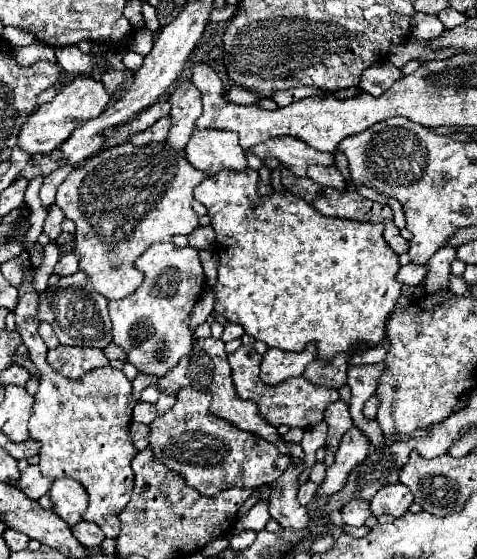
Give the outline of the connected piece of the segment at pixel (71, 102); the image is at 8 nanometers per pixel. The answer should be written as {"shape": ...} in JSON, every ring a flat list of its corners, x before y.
{"shape":[[78,75,74,81,64,85,50,103,40,105,34,111,34,115,28,117,28,121,22,125,22,129,18,133,18,147,28,155,50,153,52,149,56,149,58,145,62,145,66,141,66,137,72,133,72,129,80,121,98,117,106,109,108,101,110,101,110,95,106,93,106,89,100,81,94,81,92,77,86,77,86,75]]}

